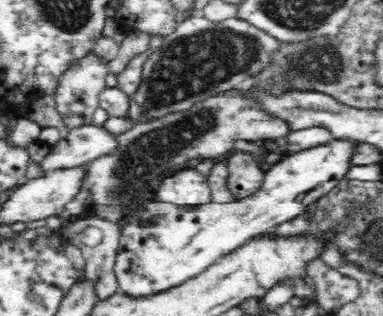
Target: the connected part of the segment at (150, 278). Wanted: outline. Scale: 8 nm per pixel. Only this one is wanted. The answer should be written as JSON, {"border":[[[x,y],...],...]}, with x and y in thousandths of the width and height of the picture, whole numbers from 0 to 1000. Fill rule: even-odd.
{"border":[[[869,443],[854,456],[804,468],[736,497],[734,513],[692,535],[681,595],[655,620],[598,642],[546,639],[520,652],[462,652],[402,627],[366,646],[355,668],[337,668],[319,699],[311,785],[303,791],[295,867],[305,883],[305,927],[342,943],[373,943],[441,911],[473,905],[478,892],[520,873],[546,842],[608,791],[637,778],[650,759],[715,728],[734,699],[791,674],[828,627],[838,627],[885,573],[901,566],[901,544],[916,525],[911,497],[927,449]]]}

